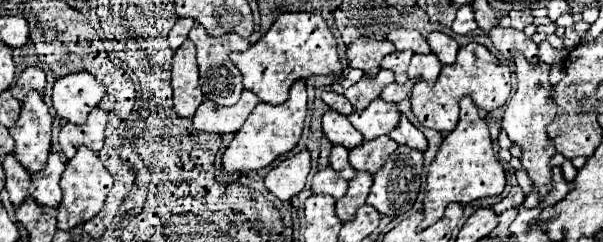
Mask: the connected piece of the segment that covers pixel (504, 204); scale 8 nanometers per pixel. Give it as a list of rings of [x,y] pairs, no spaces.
[[[506,185],[503,195],[504,198],[492,206],[492,210],[494,210],[496,214],[502,214],[502,212],[508,210],[508,208],[518,208],[518,206],[524,202],[526,197],[520,186],[511,185]]]

